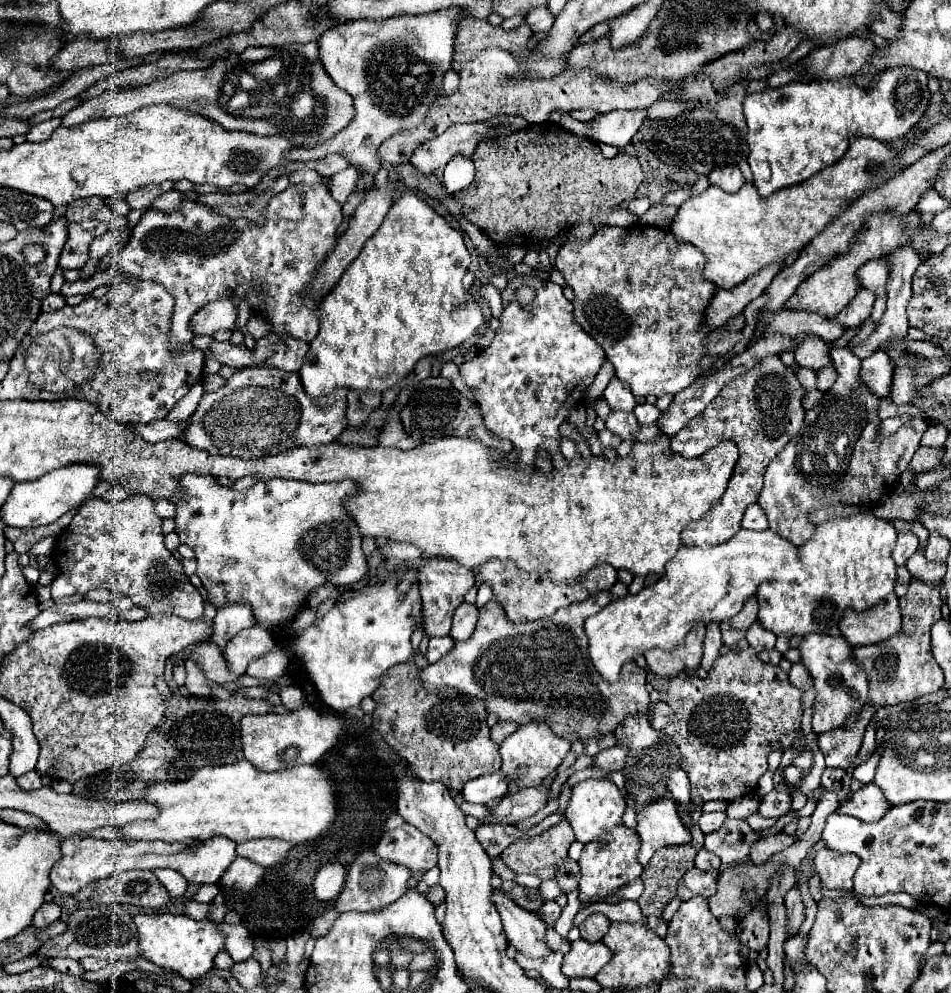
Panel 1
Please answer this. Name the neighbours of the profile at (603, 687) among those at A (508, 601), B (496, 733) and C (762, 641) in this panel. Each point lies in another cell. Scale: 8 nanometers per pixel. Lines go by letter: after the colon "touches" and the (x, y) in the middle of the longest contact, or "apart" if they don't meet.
A: touches (546, 616)
B: touches (510, 720)
C: apart

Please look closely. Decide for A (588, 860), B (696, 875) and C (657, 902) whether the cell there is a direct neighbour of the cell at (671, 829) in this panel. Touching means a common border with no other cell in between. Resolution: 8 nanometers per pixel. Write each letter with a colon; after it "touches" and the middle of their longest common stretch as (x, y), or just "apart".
A: touches (639, 848)
B: apart
C: touches (661, 848)

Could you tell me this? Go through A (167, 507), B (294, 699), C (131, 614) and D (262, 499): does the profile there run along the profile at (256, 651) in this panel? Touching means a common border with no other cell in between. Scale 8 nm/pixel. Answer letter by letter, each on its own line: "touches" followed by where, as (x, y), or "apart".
A: apart
B: apart
C: apart
D: touches (265, 626)

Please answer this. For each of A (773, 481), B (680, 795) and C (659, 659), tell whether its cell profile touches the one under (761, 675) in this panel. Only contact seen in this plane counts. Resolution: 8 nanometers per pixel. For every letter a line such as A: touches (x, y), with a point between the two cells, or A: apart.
A: apart
B: touches (689, 782)
C: touches (681, 672)

